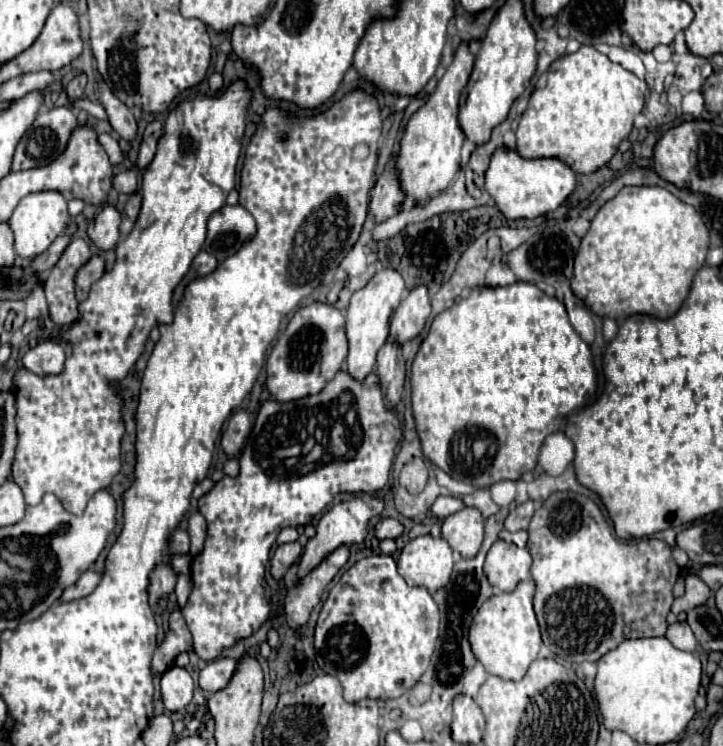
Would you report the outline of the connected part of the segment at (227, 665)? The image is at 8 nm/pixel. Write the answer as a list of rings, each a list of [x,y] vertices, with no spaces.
[[[219,658],[215,662],[209,662],[201,672],[199,672],[199,686],[209,692],[217,692],[227,686],[235,672],[237,662],[231,658]]]

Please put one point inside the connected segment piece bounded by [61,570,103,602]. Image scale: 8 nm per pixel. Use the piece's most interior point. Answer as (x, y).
(88, 582)

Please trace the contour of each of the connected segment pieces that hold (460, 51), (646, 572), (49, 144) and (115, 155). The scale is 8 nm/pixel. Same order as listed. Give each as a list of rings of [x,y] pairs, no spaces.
[[[461,42],[455,50],[453,64],[441,76],[435,92],[407,122],[407,130],[399,144],[401,152],[397,154],[397,164],[401,164],[401,184],[405,184],[405,194],[417,198],[417,202],[423,202],[429,196],[445,190],[459,170],[465,134],[459,126],[457,112],[461,90],[465,88],[473,70],[473,60],[475,56],[471,54],[469,44]]]
[[[553,492],[545,502],[543,506],[533,514],[531,518],[531,524],[529,524],[529,540],[527,540],[527,550],[533,558],[533,564],[531,564],[531,576],[535,580],[535,596],[533,596],[533,606],[535,606],[535,614],[537,614],[537,620],[539,620],[539,628],[541,628],[541,636],[543,636],[543,644],[553,652],[557,654],[559,658],[567,660],[567,662],[573,662],[573,664],[579,664],[579,662],[595,662],[599,660],[603,654],[607,654],[609,650],[617,648],[623,640],[627,638],[649,638],[649,636],[665,636],[665,630],[667,630],[667,614],[671,610],[671,604],[673,604],[673,584],[677,580],[677,576],[681,574],[681,568],[675,564],[673,556],[671,556],[671,548],[667,546],[667,542],[663,540],[657,540],[657,538],[643,538],[635,544],[629,544],[629,542],[623,542],[623,540],[617,540],[615,536],[611,536],[611,530],[599,510],[599,506],[587,498],[587,496],[581,496],[577,492]]]
[[[53,108],[35,118],[17,144],[11,170],[29,170],[51,164],[65,148],[73,130],[81,126],[69,108]]]
[[[99,134],[99,136],[97,136],[97,140],[99,140],[99,144],[105,148],[105,152],[109,154],[109,158],[111,158],[111,162],[113,162],[113,164],[119,164],[119,162],[123,160],[121,148],[119,148],[117,140],[115,140],[111,134]]]

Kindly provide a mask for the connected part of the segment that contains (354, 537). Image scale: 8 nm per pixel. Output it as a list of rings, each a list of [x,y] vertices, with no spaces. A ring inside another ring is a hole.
[[[351,498],[351,500],[345,500],[345,502],[339,502],[339,504],[333,504],[325,514],[323,518],[319,520],[317,524],[317,532],[313,538],[309,538],[305,550],[303,550],[303,556],[301,556],[301,562],[299,562],[299,576],[305,576],[307,572],[311,572],[329,552],[333,552],[335,548],[339,548],[341,544],[355,544],[355,542],[363,542],[365,536],[367,536],[367,524],[371,518],[377,518],[379,514],[383,512],[383,500],[381,498]]]

